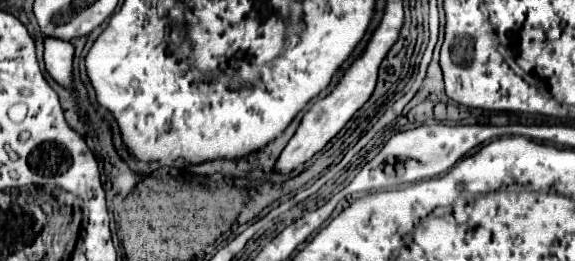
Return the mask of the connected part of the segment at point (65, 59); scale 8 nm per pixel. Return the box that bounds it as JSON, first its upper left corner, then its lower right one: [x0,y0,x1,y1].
[45,37,73,89]

